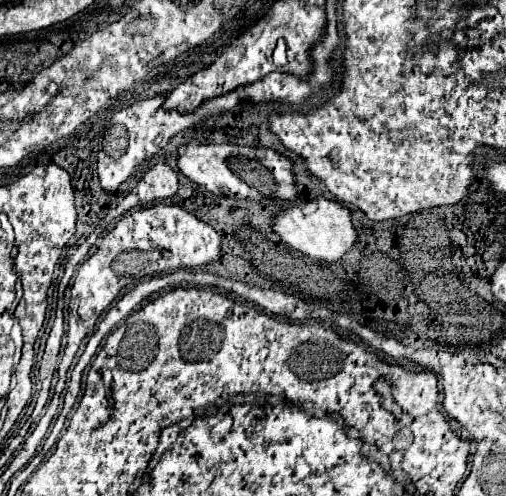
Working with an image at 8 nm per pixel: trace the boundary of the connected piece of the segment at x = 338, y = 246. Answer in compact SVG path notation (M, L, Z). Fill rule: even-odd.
M323 197L305 204L296 204L281 211L273 223L273 229L293 249L301 251L307 257L327 261L327 263L341 261L357 243L357 229L351 223L351 211L339 203L323 199Z

